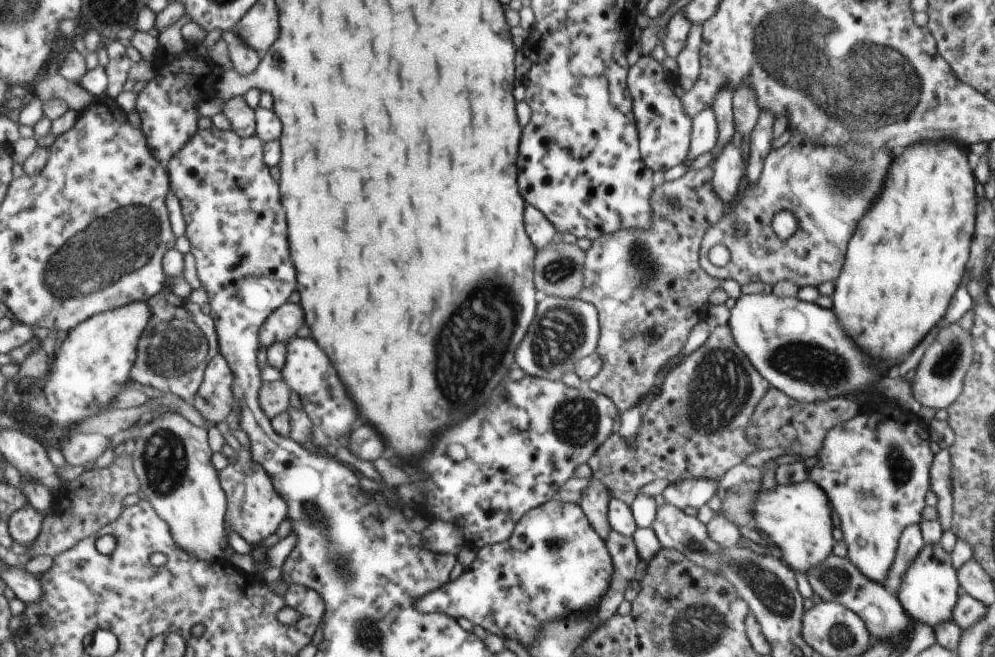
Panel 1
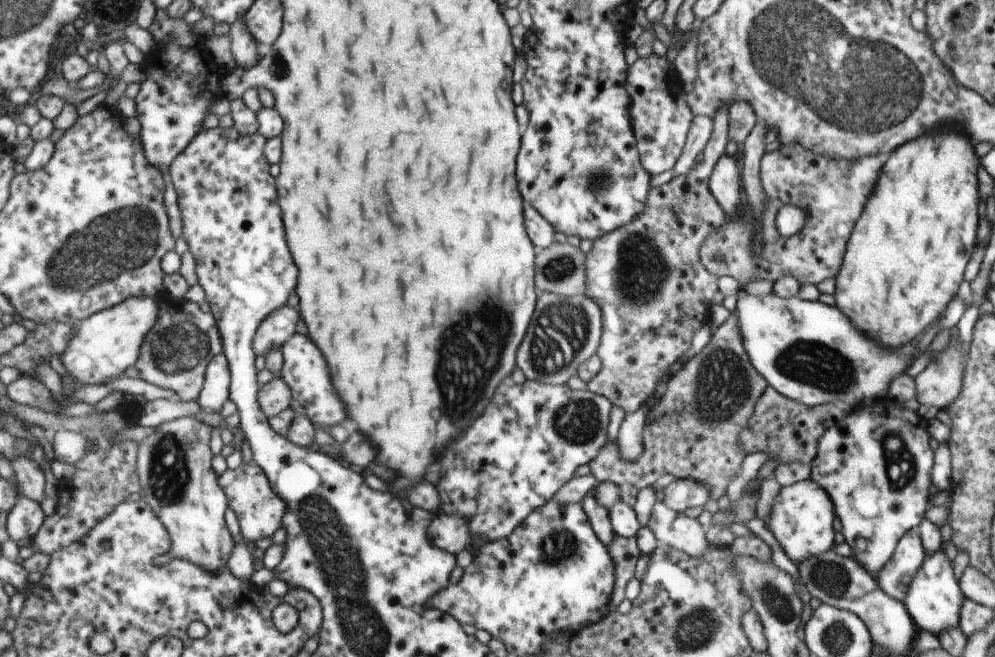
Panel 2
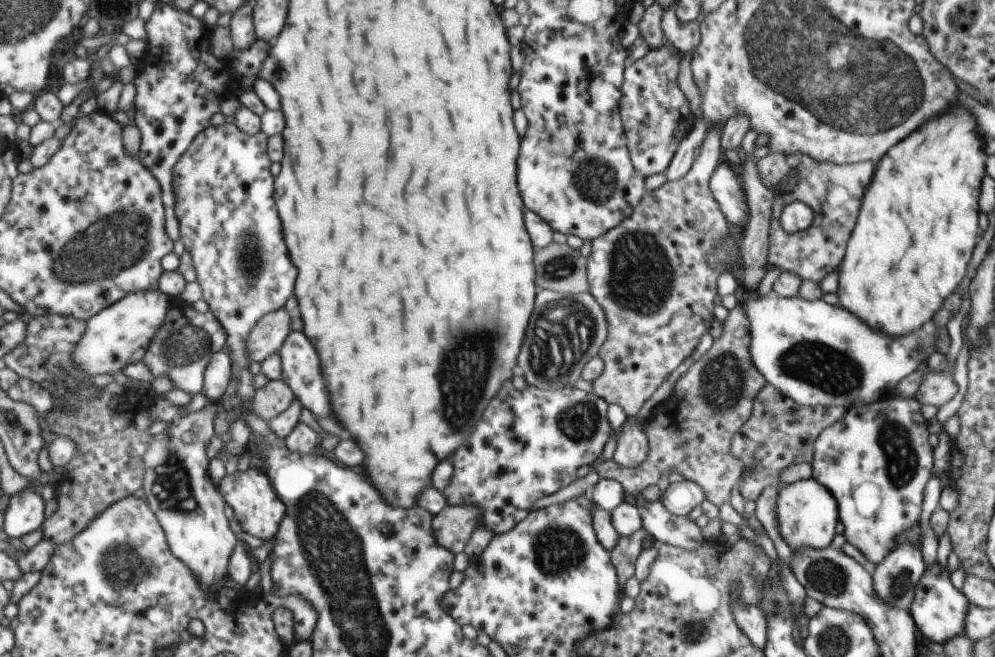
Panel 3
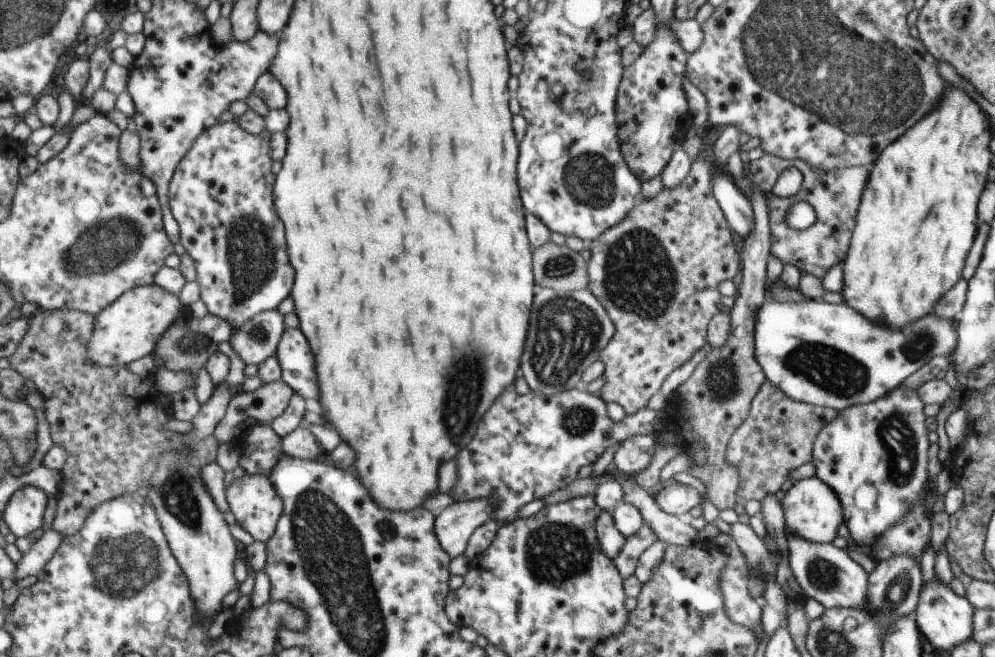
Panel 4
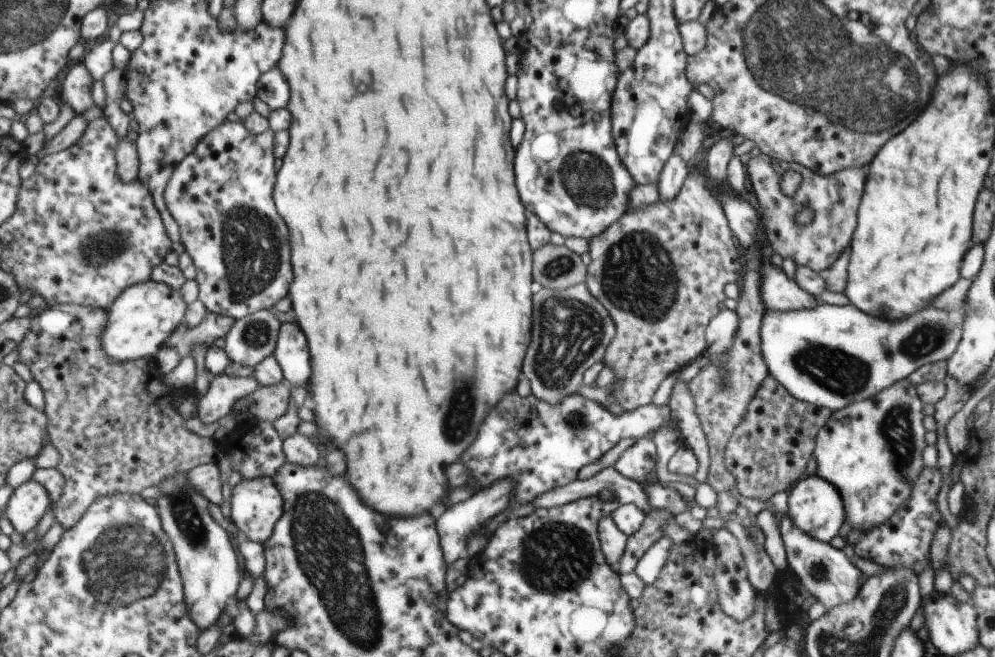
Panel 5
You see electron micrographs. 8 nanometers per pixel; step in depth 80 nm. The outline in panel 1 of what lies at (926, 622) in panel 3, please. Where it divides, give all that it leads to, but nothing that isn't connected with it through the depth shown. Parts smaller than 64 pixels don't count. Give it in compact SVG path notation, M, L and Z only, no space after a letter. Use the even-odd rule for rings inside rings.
M934 543L924 545L915 561L910 563L901 580L900 590L895 596L911 622L933 628L943 622L952 621L960 591L957 572L950 562L950 554L946 554L938 543Z

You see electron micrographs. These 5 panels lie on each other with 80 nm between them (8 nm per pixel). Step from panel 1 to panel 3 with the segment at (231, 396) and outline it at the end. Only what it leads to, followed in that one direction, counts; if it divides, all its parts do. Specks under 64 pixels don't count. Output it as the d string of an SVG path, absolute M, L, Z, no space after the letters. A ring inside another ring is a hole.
M225 352L216 353L206 370L203 394L209 400L209 404L217 405L223 394L229 393L227 387L234 380L233 376L233 363L230 354ZM230 383L230 384L229 384Z

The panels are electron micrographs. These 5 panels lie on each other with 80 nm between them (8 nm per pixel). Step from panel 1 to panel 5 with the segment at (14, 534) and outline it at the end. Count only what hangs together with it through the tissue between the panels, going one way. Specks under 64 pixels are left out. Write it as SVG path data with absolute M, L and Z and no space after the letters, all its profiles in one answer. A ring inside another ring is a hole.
M34 478L15 489L5 515L15 532L23 536L37 528L51 506L52 501L43 478Z

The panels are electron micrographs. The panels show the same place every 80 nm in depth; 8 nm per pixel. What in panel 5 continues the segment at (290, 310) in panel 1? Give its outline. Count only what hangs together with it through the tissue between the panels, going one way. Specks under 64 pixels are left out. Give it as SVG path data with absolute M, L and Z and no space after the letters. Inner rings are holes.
M268 309L236 320L224 338L231 360L242 366L256 367L276 351L282 323Z

